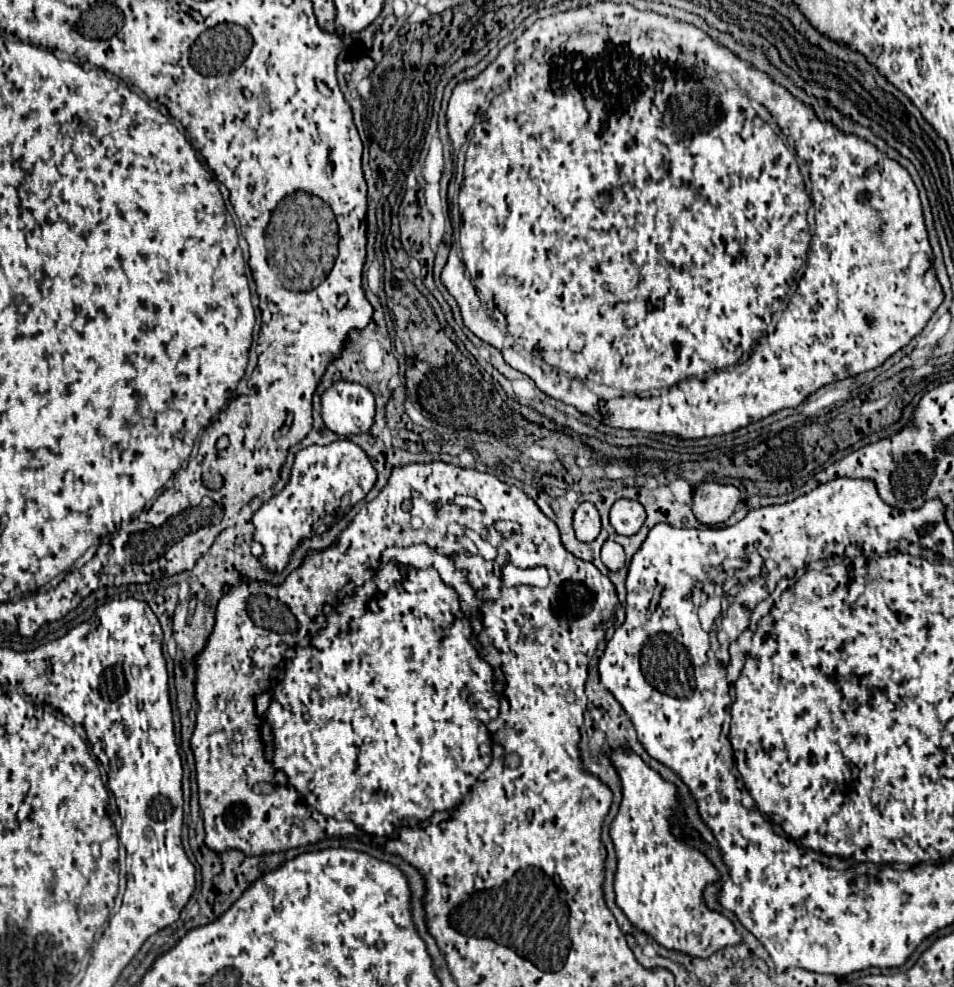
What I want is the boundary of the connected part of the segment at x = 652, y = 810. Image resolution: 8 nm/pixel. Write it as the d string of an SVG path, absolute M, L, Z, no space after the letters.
M619 748L619 750L613 750L609 756L611 756L615 768L619 770L619 778L621 778L621 786L623 786L623 802L621 802L619 812L609 830L615 850L617 850L617 874L615 874L617 906L625 912L625 916L633 922L633 926L637 930L647 932L651 938L655 938L667 950L679 950L679 952L685 952L691 956L709 958L719 948L739 944L741 936L735 932L733 924L719 912L709 912L709 908L705 906L705 902L701 898L705 884L719 880L715 866L697 848L693 848L691 844L679 842L669 830L669 818L677 806L675 786L671 782L663 780L655 770L651 770L633 752Z

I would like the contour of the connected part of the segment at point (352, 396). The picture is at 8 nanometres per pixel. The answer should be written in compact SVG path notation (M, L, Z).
M333 382L321 394L321 418L339 436L363 434L373 426L373 394L357 382Z

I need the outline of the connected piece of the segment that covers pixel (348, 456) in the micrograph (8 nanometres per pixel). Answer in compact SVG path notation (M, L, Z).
M337 440L325 446L307 446L295 454L291 476L285 488L269 498L255 514L255 542L263 544L263 556L259 558L267 570L281 572L299 540L309 538L315 532L327 530L335 522L337 512L347 512L353 504L363 500L373 488L377 472L371 466L367 454L351 440Z

